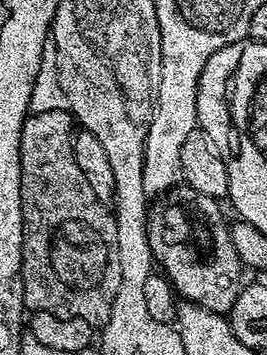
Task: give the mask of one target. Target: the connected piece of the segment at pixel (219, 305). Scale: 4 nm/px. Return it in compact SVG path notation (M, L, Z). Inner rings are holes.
M185 192L182 198L172 198L161 214L165 227L161 230L161 246L159 242L160 269L184 301L194 302L222 316L228 315L243 285L241 259L234 254L232 245L213 247L207 227L193 226L193 222L215 221L218 203L192 192Z

